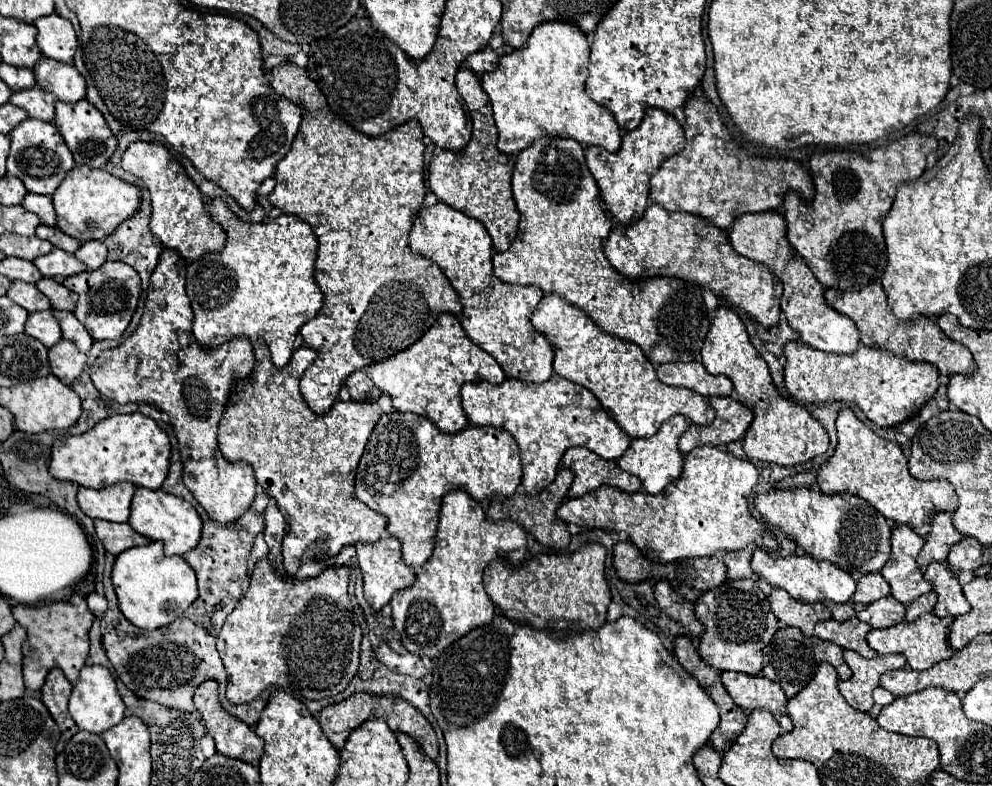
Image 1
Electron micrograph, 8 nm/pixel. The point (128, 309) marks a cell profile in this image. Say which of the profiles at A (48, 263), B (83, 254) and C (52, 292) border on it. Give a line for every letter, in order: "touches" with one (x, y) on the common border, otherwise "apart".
A: touches (74, 274)
B: touches (97, 268)
C: touches (75, 292)

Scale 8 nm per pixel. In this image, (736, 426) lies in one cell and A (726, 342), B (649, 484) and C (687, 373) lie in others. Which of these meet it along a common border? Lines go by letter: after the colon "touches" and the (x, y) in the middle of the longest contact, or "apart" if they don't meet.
A: touches (751, 412)
B: touches (679, 439)
C: touches (720, 396)

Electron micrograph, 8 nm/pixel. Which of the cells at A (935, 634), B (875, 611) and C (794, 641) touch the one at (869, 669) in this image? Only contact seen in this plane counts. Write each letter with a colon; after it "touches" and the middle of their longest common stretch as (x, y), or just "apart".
A: touches (895, 653)
B: apart
C: touches (849, 667)

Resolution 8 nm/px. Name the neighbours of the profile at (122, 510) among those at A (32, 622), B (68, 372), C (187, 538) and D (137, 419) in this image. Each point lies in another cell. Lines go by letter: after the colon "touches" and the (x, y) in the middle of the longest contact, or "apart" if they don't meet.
A: apart
B: apart
C: touches (130, 504)
D: touches (109, 485)

